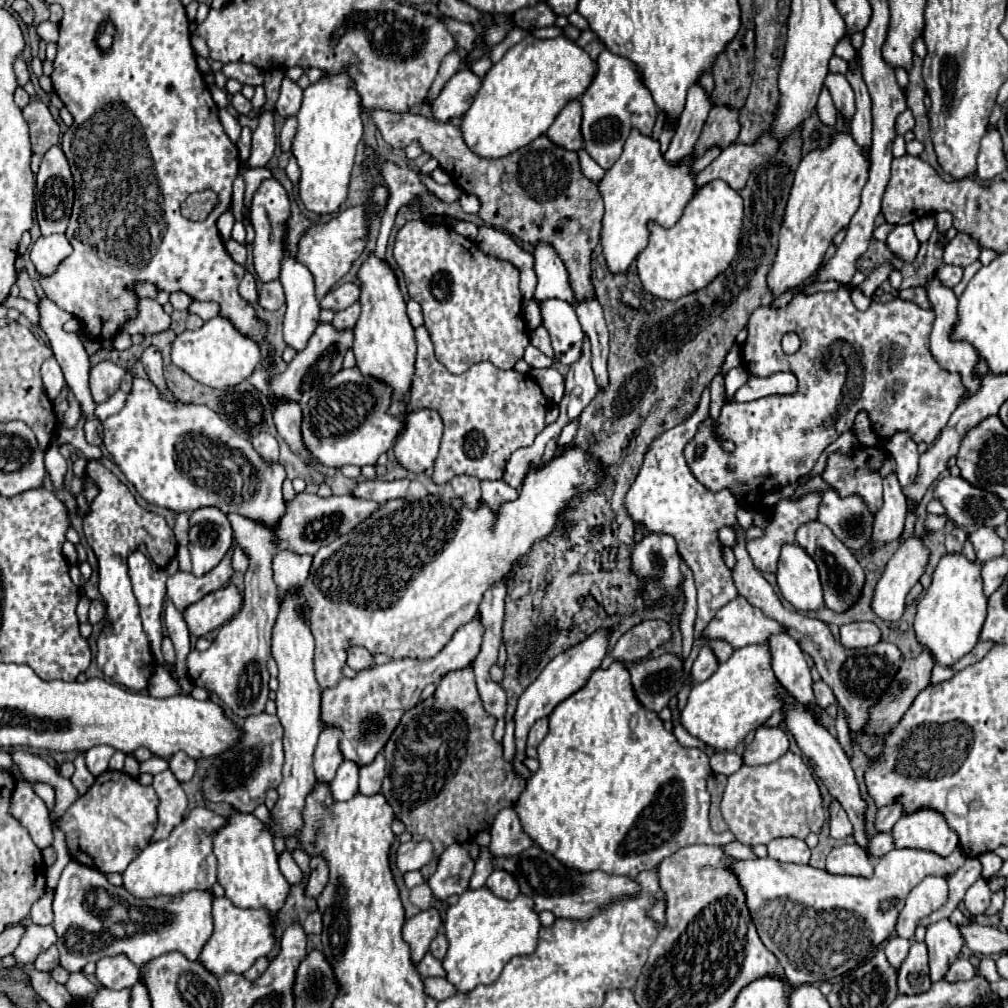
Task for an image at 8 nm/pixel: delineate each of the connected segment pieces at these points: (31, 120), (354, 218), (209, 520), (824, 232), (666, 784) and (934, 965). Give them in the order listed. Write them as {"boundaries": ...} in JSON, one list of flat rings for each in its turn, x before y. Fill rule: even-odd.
{"boundaries":[[[33,101,23,109,23,117,29,125,31,133,31,147,33,147,33,157,31,157,31,171,37,173,39,163,47,149,51,145,59,143,59,125,51,117,51,111,47,109,45,103]],[[357,205,345,211,339,211,331,221,311,225,299,239,295,259,303,263,315,279,315,297,323,299,325,293,351,269,351,263,361,255,367,241,365,227,365,205]],[[203,507,191,513,191,573,201,577,209,573,227,553,233,541,227,515,215,507]],[[849,133,833,135,833,143,803,157,783,213,777,255,767,273,767,285,775,297,805,283,823,263,831,239,849,225,859,209,859,193,867,183,869,161]],[[613,663,609,669,595,669,591,679,583,689,567,697,563,703,555,707,555,711,549,715,549,733,547,737,539,743,539,769,533,773,533,777,527,781,527,787,519,795,515,803,515,811,521,819,523,831,535,841,543,851,551,853,557,861,561,861,565,867,589,873,589,871,605,871,607,875,627,875,635,877,643,869,653,869,659,865,665,857,673,855,675,851,697,845,697,843,707,843,707,845,727,845,735,841,733,835,717,835,709,827,709,793,707,793,707,777,711,775,709,767,709,757,699,751,699,749,687,749,677,743,675,735,671,731,665,731,663,721,657,717,657,713,647,713,647,709,639,709,639,701,635,701,635,693,631,693,631,681,627,681,627,669,621,663]],[[943,919,927,927,925,945,929,947,929,969,931,969,929,977,933,983,941,981,949,967,953,965,953,961,957,959,957,955,961,953,963,937,955,923]]]}

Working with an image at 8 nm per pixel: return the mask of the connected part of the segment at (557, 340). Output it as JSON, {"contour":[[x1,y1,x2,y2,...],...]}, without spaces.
{"contour":[[543,301,539,307,543,313,543,325,551,337,555,359,565,367,573,365,583,353,585,339,575,309,567,301]]}

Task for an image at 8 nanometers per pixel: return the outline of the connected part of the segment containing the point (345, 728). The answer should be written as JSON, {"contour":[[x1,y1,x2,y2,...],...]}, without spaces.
{"contour":[[473,619,461,625,451,637,451,641,433,659,427,661,399,659,389,661,385,665,371,665,359,671,353,679,343,677,335,687,323,689,321,723,333,725,343,731,343,737,339,741,339,751,343,753,343,759,353,761,359,767,371,765,387,745,389,737,393,735,405,711,413,709,419,703,423,687,429,683,439,683,441,677,447,675,449,671,457,671,473,663,473,659,481,649,483,633,485,629,481,619]]}

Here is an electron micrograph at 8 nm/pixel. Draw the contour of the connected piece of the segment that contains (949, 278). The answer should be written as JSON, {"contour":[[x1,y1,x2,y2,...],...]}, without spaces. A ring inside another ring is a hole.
{"contour":[[941,265,937,271,935,271,935,277,945,285,945,287,955,287,961,277,963,277,963,269,961,267,955,267,955,265]]}

